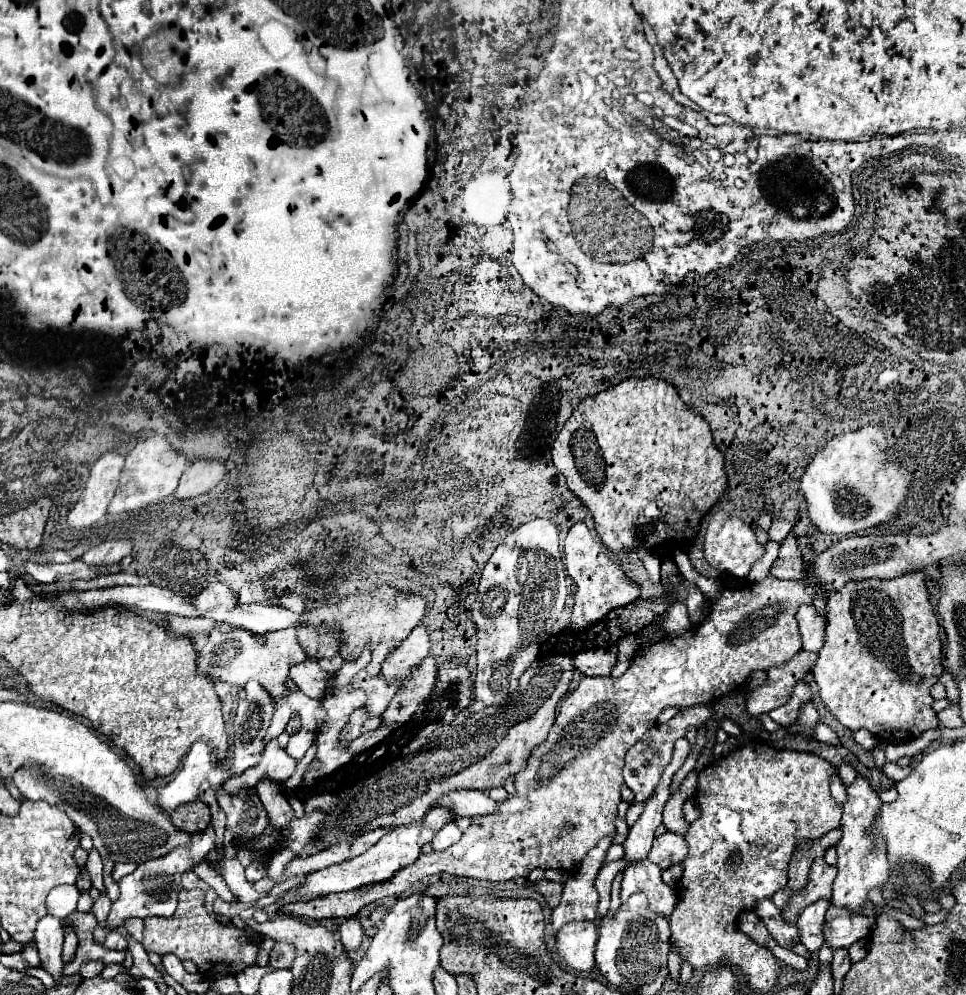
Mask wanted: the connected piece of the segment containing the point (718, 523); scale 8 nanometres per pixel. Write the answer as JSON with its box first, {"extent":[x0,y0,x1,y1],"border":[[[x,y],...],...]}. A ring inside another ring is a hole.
{"extent":[703,510,765,578],"border":[[[719,510],[709,520],[709,526],[705,532],[705,542],[703,542],[703,554],[705,554],[705,560],[713,568],[717,568],[721,572],[729,572],[737,578],[747,578],[753,564],[765,554],[765,546],[757,540],[753,528],[747,522]]]}

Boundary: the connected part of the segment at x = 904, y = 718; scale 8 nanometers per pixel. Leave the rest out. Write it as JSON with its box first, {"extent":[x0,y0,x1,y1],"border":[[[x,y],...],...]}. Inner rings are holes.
{"extent":[813,570,943,742],"border":[[[913,570],[913,572],[905,572],[903,576],[891,578],[891,580],[849,580],[845,586],[841,586],[839,590],[829,590],[825,596],[827,604],[825,604],[825,616],[827,616],[827,638],[823,648],[819,650],[819,662],[815,664],[813,676],[815,682],[819,684],[819,694],[823,704],[833,712],[833,716],[847,726],[849,730],[869,730],[877,740],[883,742],[891,742],[891,740],[899,740],[903,736],[921,736],[925,730],[937,728],[937,716],[933,710],[933,698],[929,694],[931,686],[939,680],[939,676],[943,674],[943,664],[941,664],[941,640],[939,640],[939,622],[937,616],[931,610],[929,604],[929,596],[927,596],[927,588],[925,588],[925,574],[923,570]]]}

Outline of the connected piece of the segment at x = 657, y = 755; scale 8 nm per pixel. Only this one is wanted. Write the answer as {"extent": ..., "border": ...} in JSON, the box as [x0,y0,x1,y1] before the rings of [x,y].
{"extent":[623,704,713,802],"border":[[[697,704],[691,708],[683,708],[679,710],[677,716],[673,716],[667,724],[657,724],[653,726],[635,746],[631,746],[631,750],[625,756],[625,766],[623,766],[623,778],[625,784],[633,790],[635,794],[635,802],[643,802],[651,796],[651,790],[655,790],[657,782],[659,782],[659,774],[663,774],[663,766],[667,766],[667,762],[671,760],[671,746],[677,738],[685,736],[687,728],[693,726],[697,728],[699,724],[707,722],[713,714],[713,708],[707,704]]]}

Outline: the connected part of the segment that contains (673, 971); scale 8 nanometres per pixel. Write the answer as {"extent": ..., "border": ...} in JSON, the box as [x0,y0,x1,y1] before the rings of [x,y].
{"extent":[669,946,681,978],"border":[[[671,946],[671,952],[669,952],[669,974],[673,978],[677,978],[679,970],[681,970],[681,956],[677,952],[677,946]]]}

